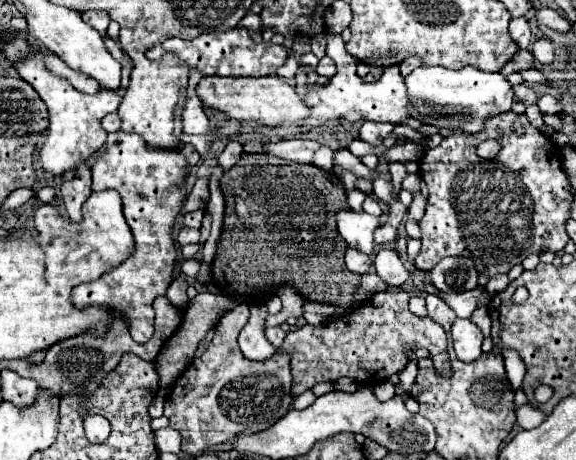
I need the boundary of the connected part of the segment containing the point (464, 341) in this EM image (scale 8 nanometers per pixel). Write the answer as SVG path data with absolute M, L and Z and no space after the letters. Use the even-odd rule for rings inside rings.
M455 319L453 323L453 345L461 361L475 361L481 355L483 333L471 319Z

